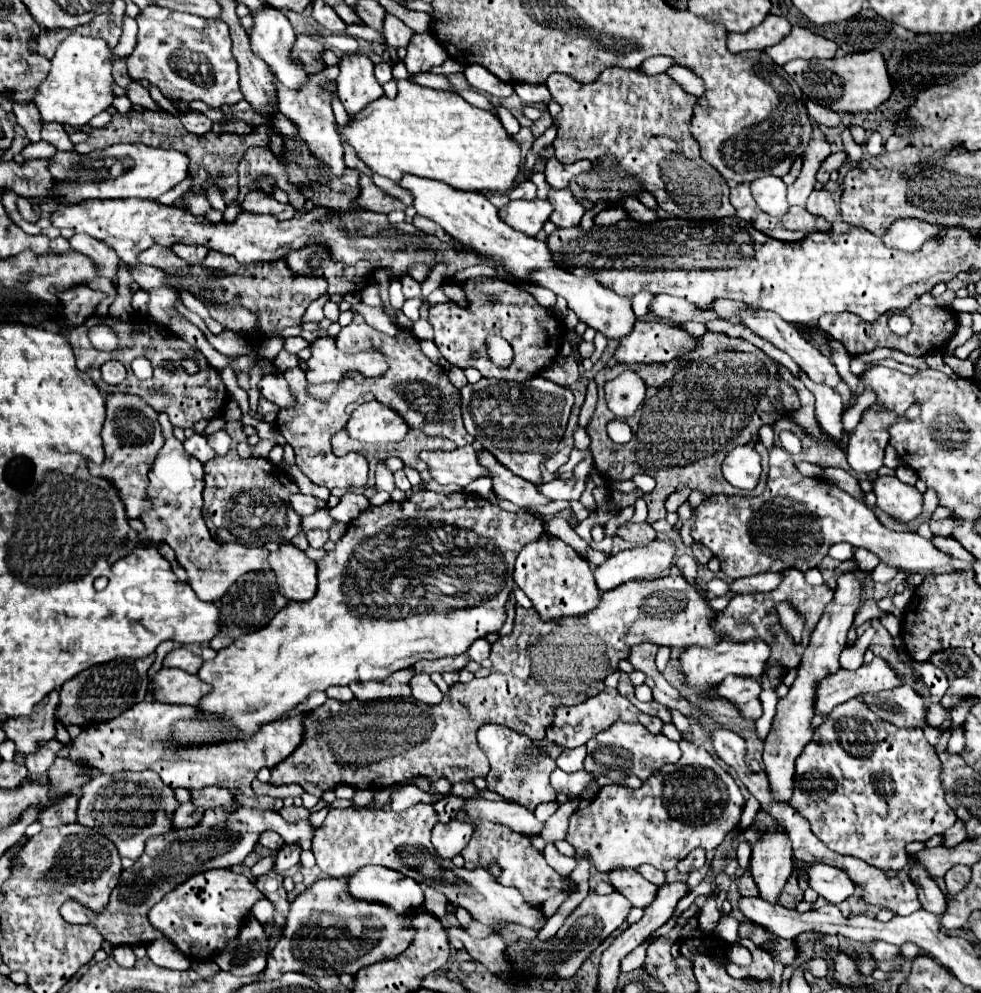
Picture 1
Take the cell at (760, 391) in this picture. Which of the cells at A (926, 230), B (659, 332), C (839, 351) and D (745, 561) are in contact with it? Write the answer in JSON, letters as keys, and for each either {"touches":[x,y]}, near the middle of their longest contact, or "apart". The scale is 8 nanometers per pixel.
{"A":"apart","B":{"touches":[658,363]},"C":"apart","D":{"touches":[737,495]}}

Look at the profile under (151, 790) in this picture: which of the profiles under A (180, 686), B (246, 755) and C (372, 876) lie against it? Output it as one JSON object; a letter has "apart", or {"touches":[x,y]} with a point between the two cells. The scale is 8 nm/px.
{"A":"apart","B":{"touches":[138,770]},"C":"apart"}

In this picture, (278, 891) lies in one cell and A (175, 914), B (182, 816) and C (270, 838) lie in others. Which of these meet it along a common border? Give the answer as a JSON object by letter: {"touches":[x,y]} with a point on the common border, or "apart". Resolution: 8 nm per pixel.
{"A":{"touches":[259,890]},"B":"apart","C":"apart"}

